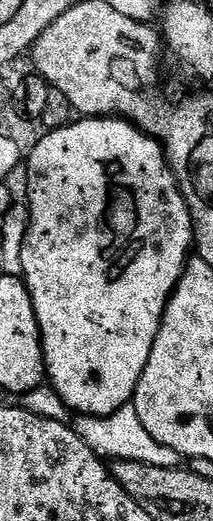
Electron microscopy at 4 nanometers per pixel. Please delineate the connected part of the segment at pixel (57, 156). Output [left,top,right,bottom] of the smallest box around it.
[21,117,195,415]

